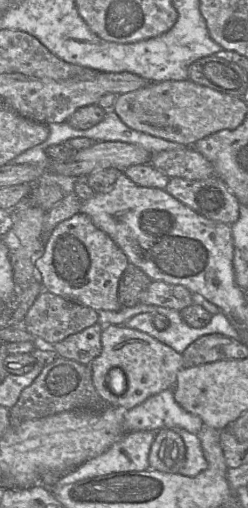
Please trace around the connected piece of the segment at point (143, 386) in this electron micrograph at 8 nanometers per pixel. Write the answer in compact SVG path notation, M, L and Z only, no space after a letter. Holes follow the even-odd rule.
M105 325L101 332L101 345L101 353L89 365L92 382L108 405L123 411L134 408L150 396L173 388L178 372L184 367L181 353L145 332L124 325ZM114 368L122 371L113 373L107 384L108 374Z

